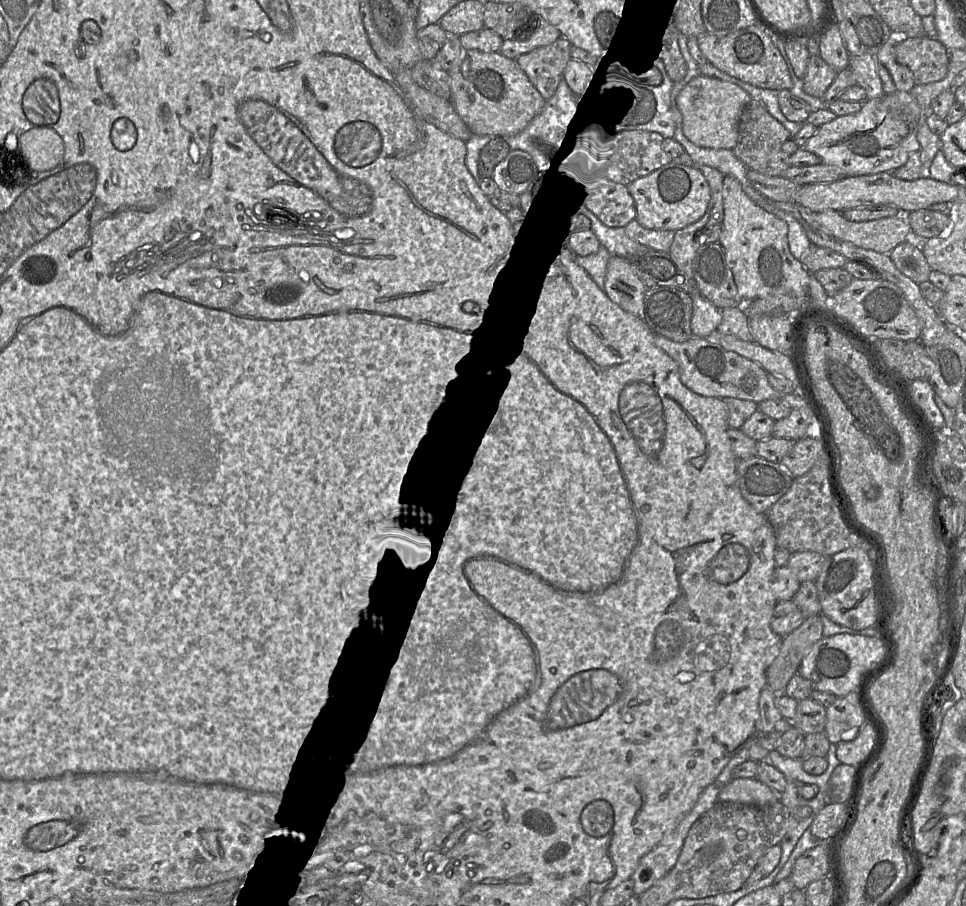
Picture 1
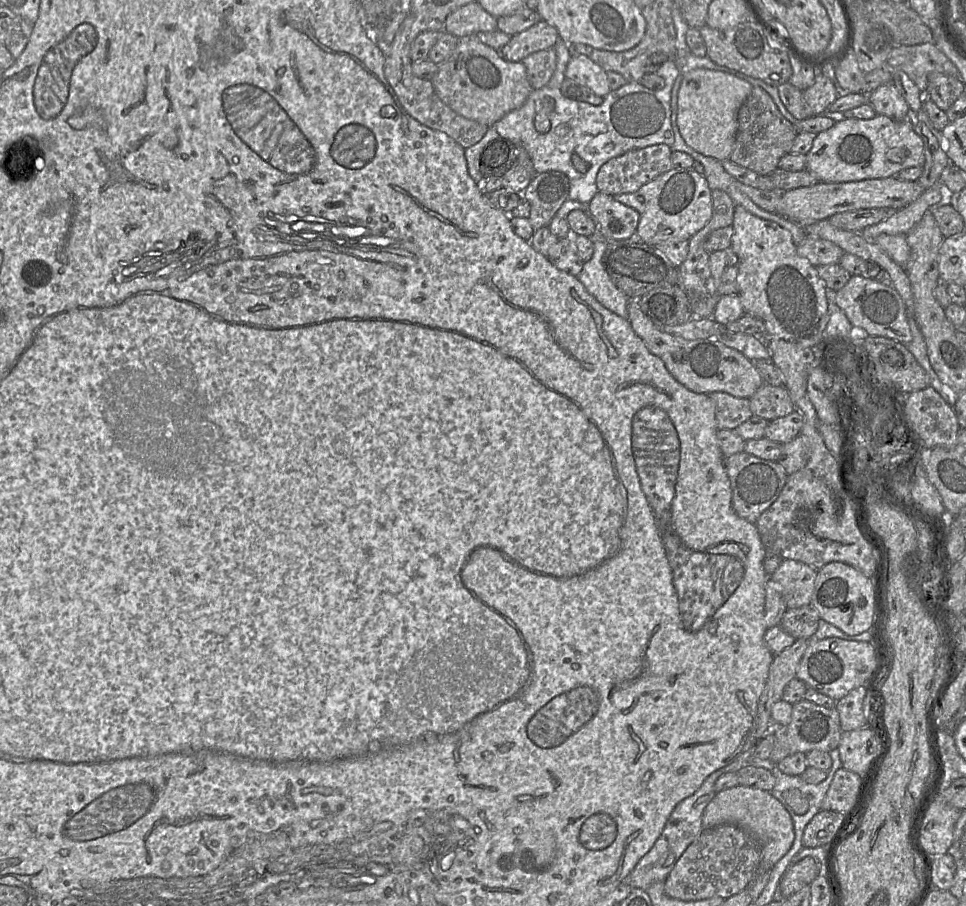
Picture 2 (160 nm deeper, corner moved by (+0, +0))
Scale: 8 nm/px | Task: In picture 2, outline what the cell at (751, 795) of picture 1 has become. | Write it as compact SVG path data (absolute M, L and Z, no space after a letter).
M748 786L722 790L707 805L702 817L703 829L723 824L736 825L757 839L761 847L760 870L771 870L789 851L795 838L793 821L784 805L770 792Z

